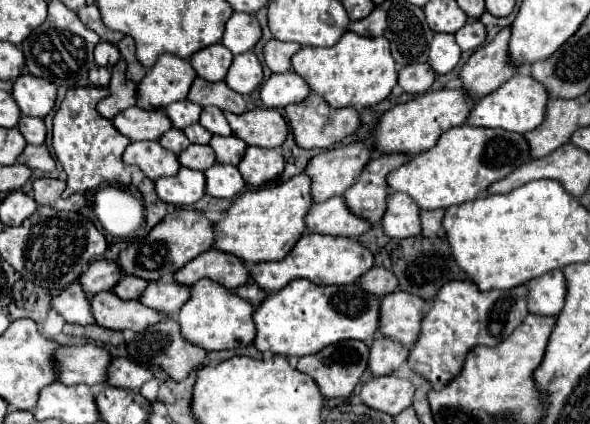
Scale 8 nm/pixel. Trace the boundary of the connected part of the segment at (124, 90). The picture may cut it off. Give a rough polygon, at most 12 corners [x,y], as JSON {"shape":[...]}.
{"shape":[[123,59],[113,67],[109,95],[97,105],[107,119],[133,107],[137,85],[125,77]]}

